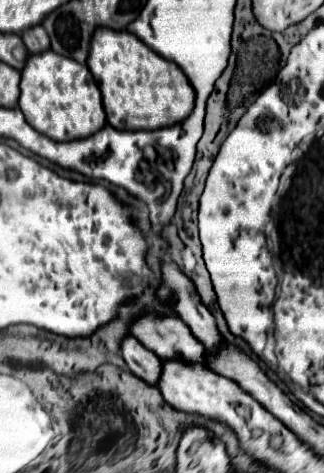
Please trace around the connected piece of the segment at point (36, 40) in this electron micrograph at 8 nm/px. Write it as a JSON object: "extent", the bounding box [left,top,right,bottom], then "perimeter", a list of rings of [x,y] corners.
{"extent":[21,24,49,52],"perimeter":[[[39,24],[23,30],[21,40],[29,52],[43,52],[45,48],[49,48],[49,36],[45,36],[45,30]]]}

